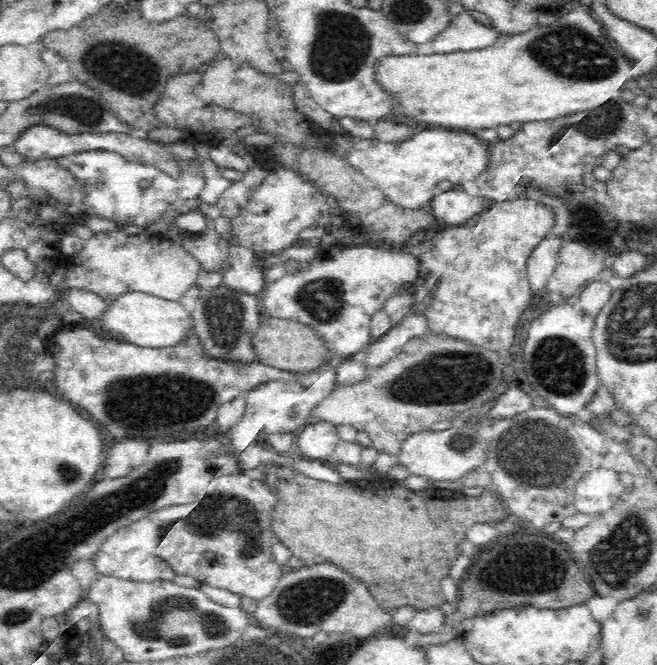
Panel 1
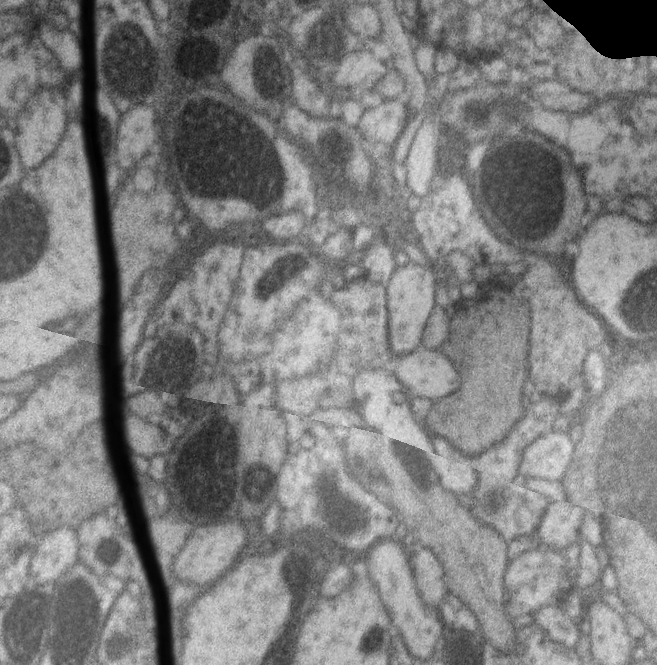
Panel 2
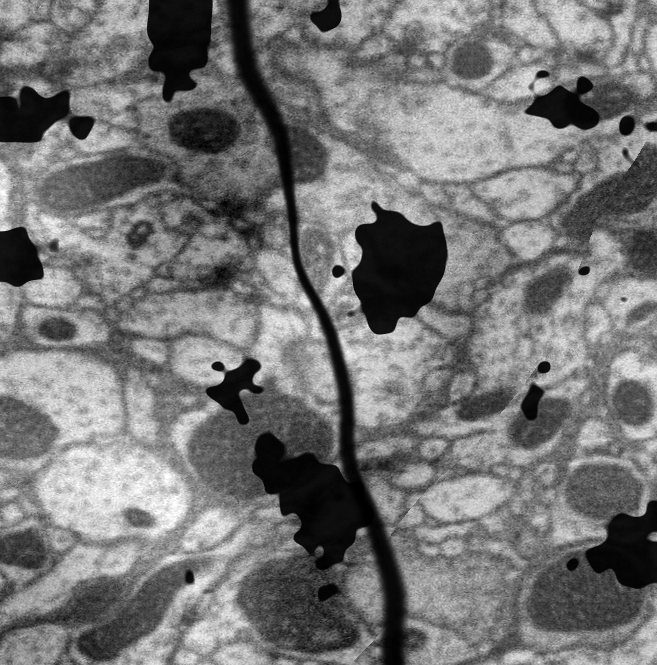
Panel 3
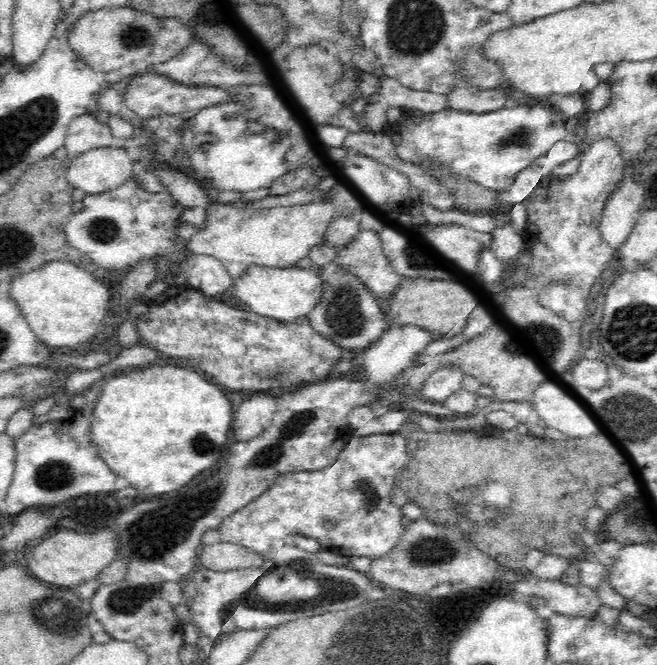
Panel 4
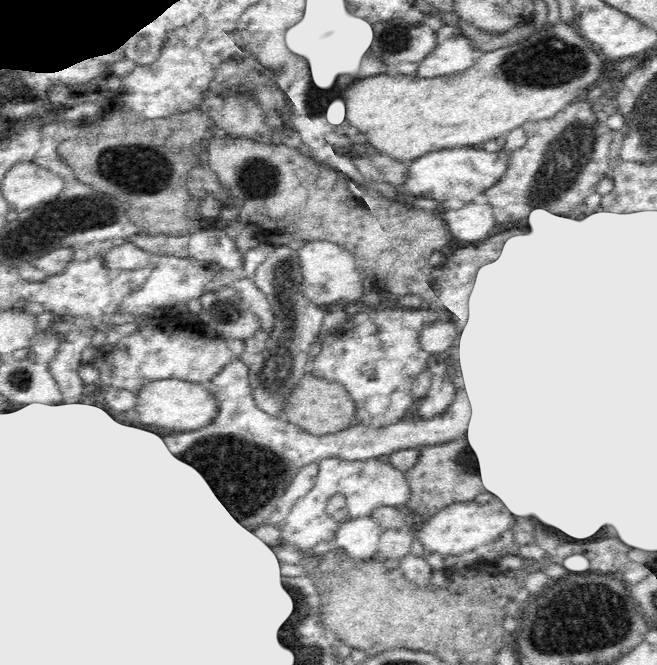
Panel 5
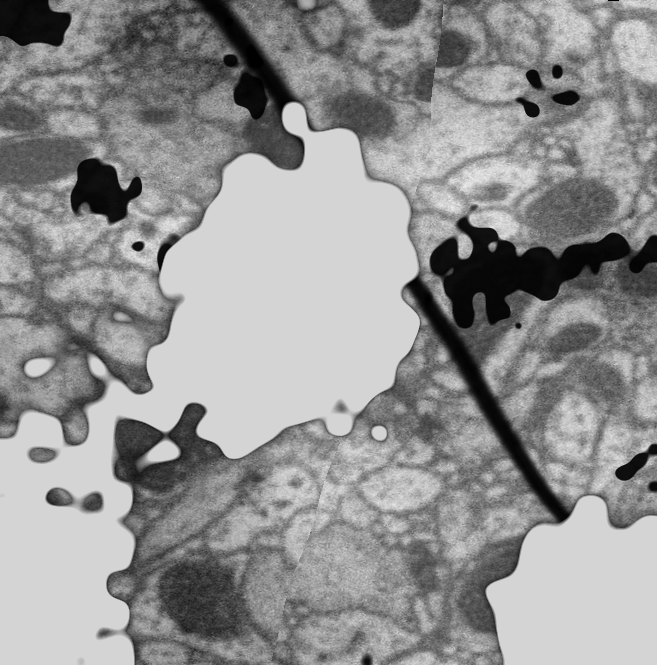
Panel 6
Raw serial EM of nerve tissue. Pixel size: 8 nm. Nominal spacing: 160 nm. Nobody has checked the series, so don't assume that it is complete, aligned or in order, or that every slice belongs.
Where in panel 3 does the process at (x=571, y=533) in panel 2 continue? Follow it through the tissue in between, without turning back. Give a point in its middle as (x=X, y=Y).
(x=242, y=656)

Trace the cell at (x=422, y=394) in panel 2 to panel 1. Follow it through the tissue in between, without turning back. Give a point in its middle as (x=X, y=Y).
(x=318, y=441)

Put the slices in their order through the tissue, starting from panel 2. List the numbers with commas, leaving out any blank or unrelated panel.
2, 6, 3, 5, 1, 4

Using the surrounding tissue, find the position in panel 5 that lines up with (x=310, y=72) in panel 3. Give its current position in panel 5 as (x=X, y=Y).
(x=273, y=93)

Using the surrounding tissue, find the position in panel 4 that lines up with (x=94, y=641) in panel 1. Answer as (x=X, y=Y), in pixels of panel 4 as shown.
(x=194, y=639)

